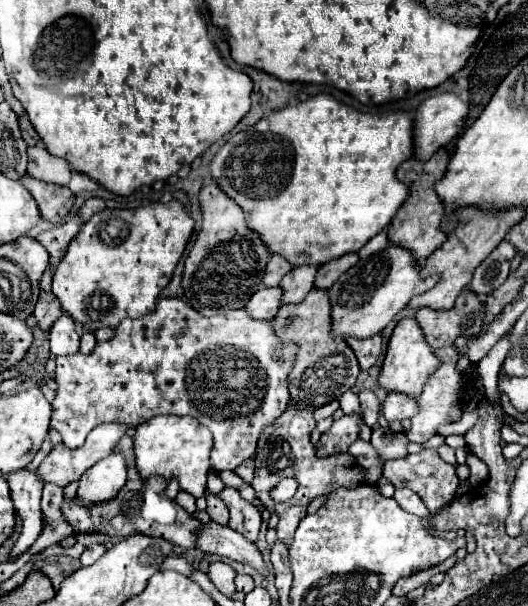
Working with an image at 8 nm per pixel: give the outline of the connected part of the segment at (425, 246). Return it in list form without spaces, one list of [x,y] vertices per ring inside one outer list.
[[[440,149],[434,157],[430,157],[428,161],[420,161],[416,157],[404,161],[396,175],[400,181],[404,181],[410,187],[410,197],[404,201],[404,205],[400,207],[398,215],[392,219],[390,227],[388,227],[388,237],[392,243],[402,245],[402,247],[410,247],[414,251],[414,259],[422,261],[426,259],[430,253],[434,253],[444,241],[446,241],[446,233],[442,231],[442,217],[444,217],[444,201],[438,197],[434,185],[444,177],[446,167],[448,167],[450,155],[446,149]]]

